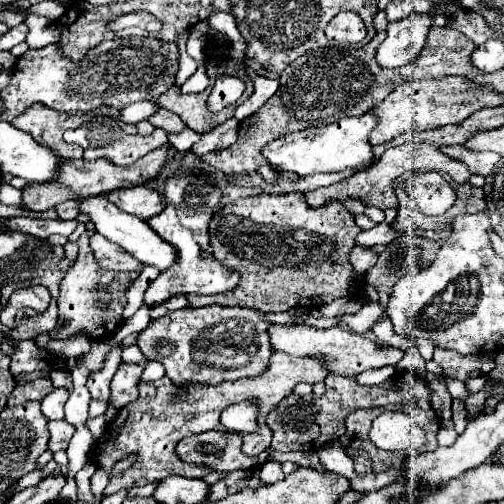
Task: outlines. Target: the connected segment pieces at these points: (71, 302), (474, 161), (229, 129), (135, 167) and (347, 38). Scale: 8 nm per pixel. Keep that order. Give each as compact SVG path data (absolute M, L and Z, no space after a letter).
M89 230L83 232L77 240L79 246L79 256L77 262L69 268L61 282L61 294L59 294L59 320L67 320L69 324L59 330L55 338L67 338L75 332L85 332L89 338L109 338L115 328L121 322L121 312L125 306L125 294L123 290L133 282L135 274L133 272L111 272L93 260L93 252L89 248Z
M453 144L453 146L445 146L441 148L441 152L445 152L447 156L455 158L455 160L461 160L469 166L469 170L473 174L483 174L483 176L489 176L489 172L493 172L499 156L497 152L489 152L489 150L469 150L465 148L463 144Z
M235 118L227 120L227 122L221 124L219 128L203 134L203 138L201 138L197 144L193 144L191 152L193 152L197 158L201 158L201 156L205 156L205 154L209 154L209 152L219 152L219 150L231 146L231 144L237 140L237 128L239 128L239 122L237 122Z
M161 146L131 166L115 166L109 160L61 160L61 168L57 168L57 180L49 180L49 184L27 184L23 192L23 208L25 210L49 210L65 200L81 200L83 196L99 196L117 188L129 188L135 184L145 184L147 180L159 174L167 156L167 146Z
M339 12L327 26L325 36L333 42L361 42L365 38L365 24L355 12Z

